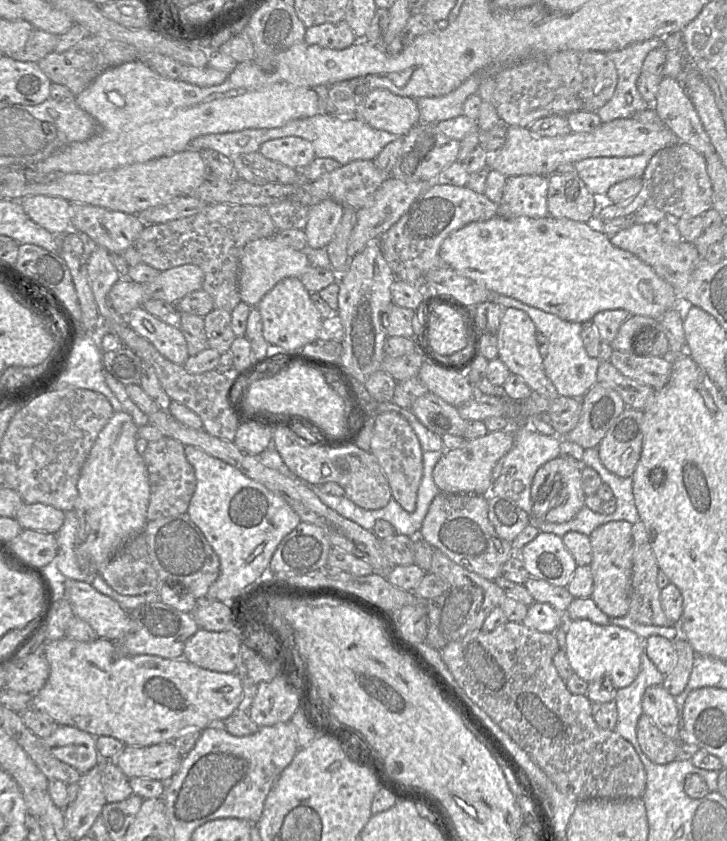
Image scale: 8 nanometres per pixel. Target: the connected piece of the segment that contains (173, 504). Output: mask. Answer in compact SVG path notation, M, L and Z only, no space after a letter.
M163 437L158 441L148 442L142 457L150 484L147 520L152 521L186 513L195 491L196 477L193 467L185 457L184 445L173 438Z

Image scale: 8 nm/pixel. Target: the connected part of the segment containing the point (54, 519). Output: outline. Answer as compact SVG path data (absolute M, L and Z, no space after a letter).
M23 503L15 519L23 529L56 534L65 520L65 512L43 503Z

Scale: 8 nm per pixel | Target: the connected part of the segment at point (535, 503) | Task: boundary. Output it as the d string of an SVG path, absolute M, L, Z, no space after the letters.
M558 456L546 462L535 473L531 485L531 516L551 523L568 522L585 505L585 497L581 486L581 471Z

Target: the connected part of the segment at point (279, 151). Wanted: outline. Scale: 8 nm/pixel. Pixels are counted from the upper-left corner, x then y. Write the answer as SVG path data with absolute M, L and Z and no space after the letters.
M287 136L266 141L259 153L296 170L307 167L316 157L312 143L296 136Z

